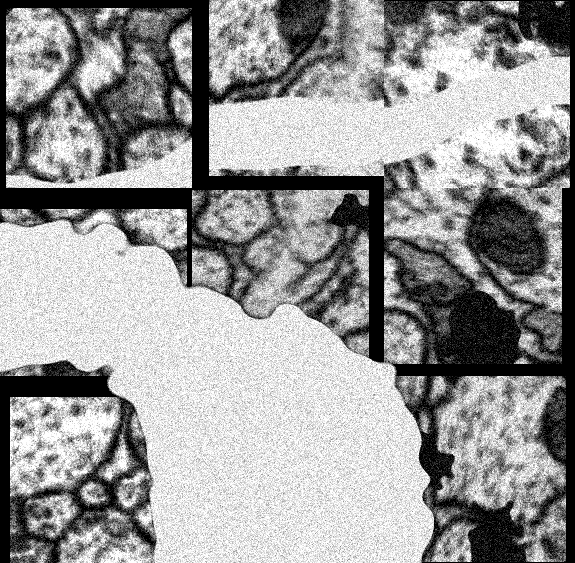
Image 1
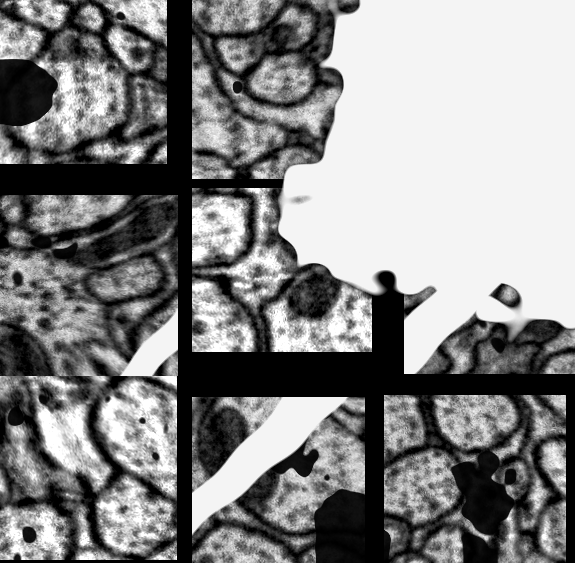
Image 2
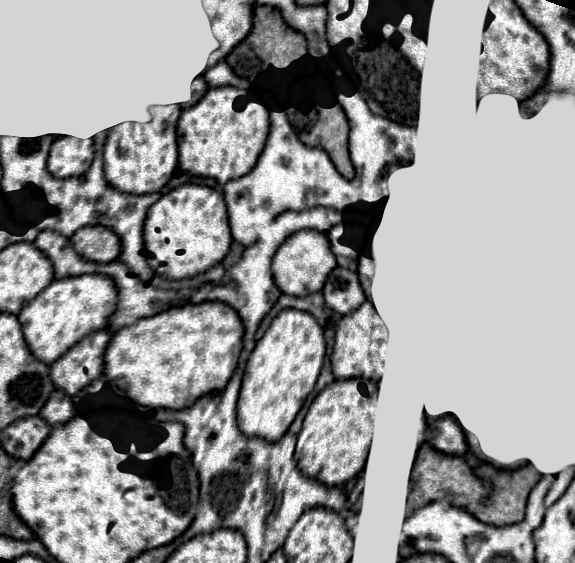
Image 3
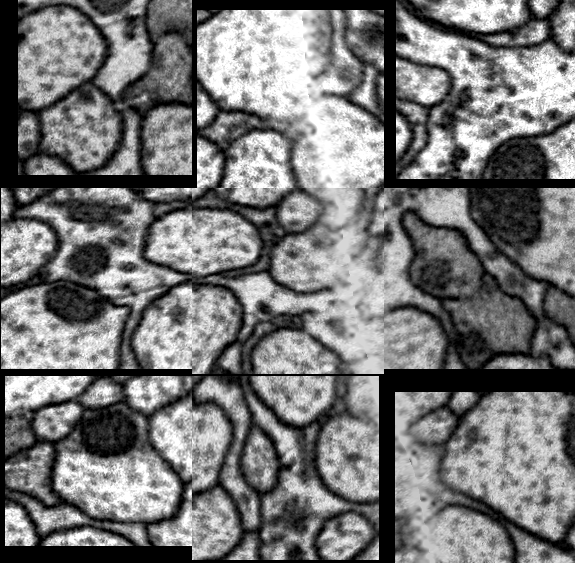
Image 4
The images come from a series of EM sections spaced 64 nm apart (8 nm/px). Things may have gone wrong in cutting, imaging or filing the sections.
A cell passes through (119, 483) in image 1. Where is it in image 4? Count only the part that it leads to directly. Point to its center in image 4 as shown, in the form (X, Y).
(155, 388)

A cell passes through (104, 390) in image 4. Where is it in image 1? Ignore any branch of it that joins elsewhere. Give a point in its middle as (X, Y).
(94, 494)

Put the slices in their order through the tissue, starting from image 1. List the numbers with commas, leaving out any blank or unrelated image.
1, 2, 3, 4

